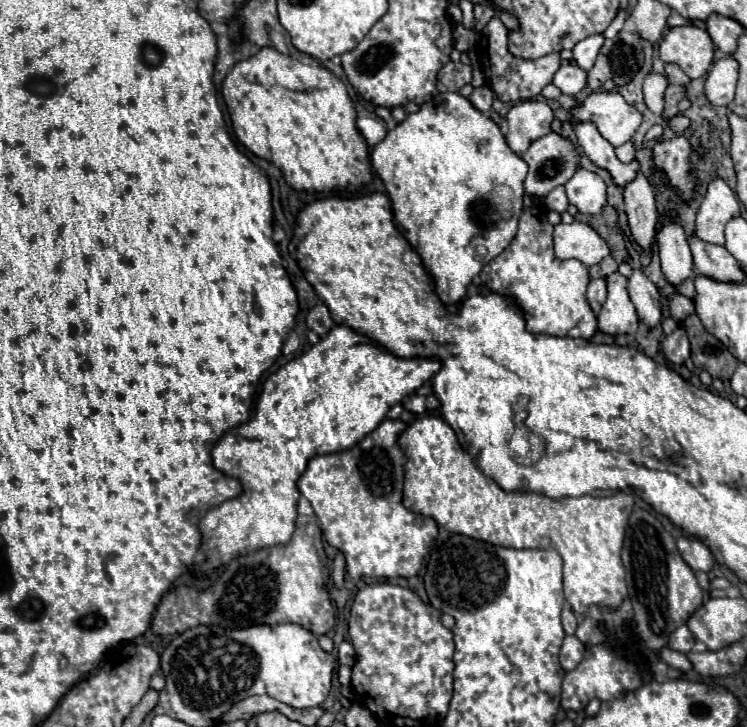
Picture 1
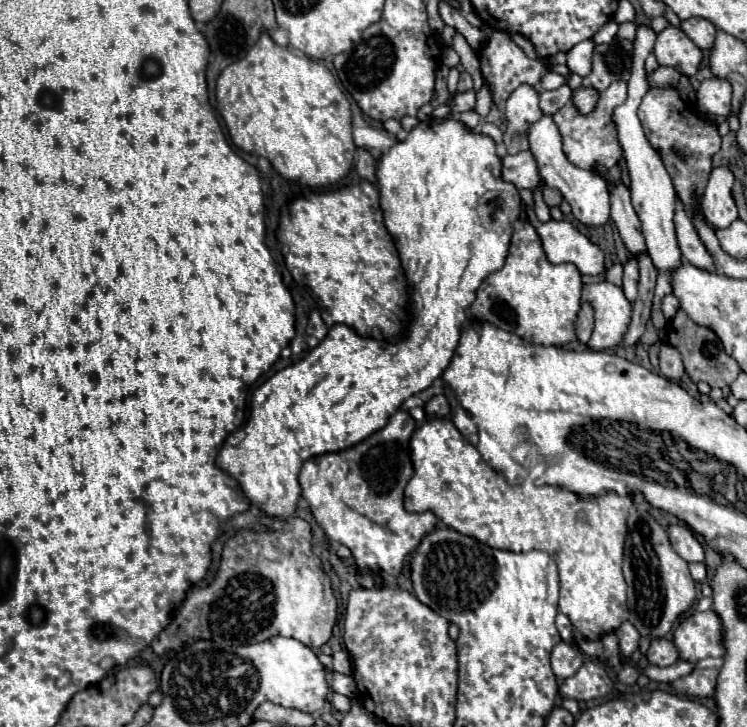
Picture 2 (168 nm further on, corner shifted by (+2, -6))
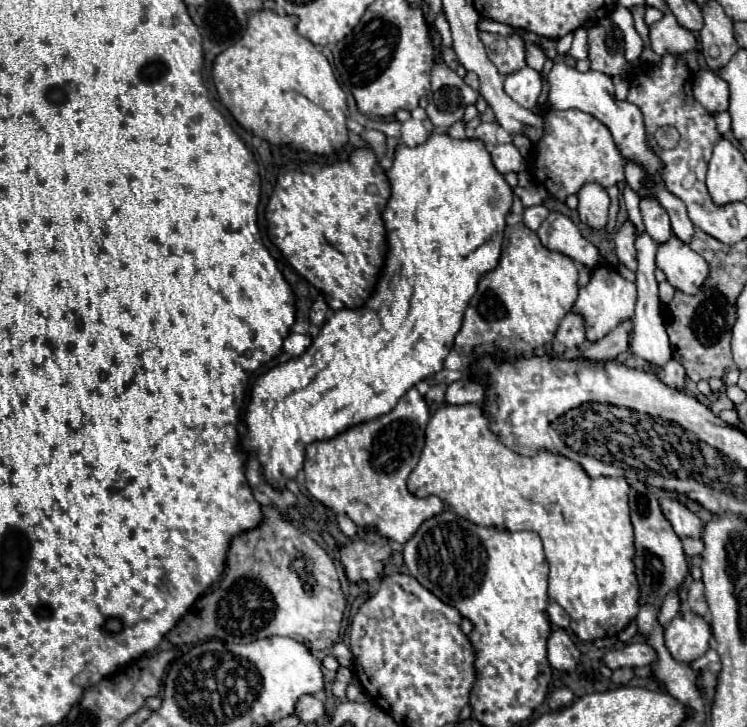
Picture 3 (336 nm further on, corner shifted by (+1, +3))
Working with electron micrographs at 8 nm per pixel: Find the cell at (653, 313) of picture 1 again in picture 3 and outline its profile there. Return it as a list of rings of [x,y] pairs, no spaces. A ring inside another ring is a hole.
[[[627,222],[617,234],[615,234],[615,252],[617,252],[617,258],[623,266],[627,266],[631,272],[637,270],[637,260],[635,260],[635,246],[633,246],[633,240],[635,240],[635,226],[631,222]]]

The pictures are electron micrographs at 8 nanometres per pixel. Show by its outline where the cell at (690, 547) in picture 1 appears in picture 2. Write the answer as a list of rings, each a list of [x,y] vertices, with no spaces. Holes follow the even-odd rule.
[[[684,523],[668,525],[668,537],[674,551],[686,561],[704,561],[704,549],[692,529]]]

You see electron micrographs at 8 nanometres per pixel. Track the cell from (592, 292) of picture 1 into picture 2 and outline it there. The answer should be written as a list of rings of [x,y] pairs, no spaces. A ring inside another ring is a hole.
[[[582,303],[580,313],[578,313],[578,319],[576,319],[576,339],[580,343],[588,343],[590,333],[592,333],[592,327],[594,327],[592,307],[588,303]]]

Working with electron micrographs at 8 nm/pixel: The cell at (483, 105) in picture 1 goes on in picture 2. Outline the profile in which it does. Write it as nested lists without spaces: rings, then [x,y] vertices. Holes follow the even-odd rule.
[[[476,111],[460,113],[460,115],[458,115],[458,121],[460,121],[464,127],[468,127],[468,129],[476,129],[476,127],[480,125],[480,117],[478,117]]]

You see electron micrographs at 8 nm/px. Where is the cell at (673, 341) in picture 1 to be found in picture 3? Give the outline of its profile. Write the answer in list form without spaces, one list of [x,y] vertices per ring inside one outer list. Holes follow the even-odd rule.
[[[671,358],[665,366],[663,366],[663,382],[667,382],[669,386],[677,388],[677,390],[683,390],[685,388],[685,368],[675,360]]]

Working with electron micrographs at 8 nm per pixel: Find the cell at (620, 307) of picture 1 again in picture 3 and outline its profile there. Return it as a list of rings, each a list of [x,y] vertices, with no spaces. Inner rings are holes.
[[[605,264],[605,266],[595,268],[593,274],[591,274],[589,284],[579,290],[579,298],[577,298],[577,304],[575,304],[573,312],[583,314],[585,328],[587,328],[587,340],[597,342],[597,340],[605,338],[623,318],[633,318],[635,300],[637,300],[635,284],[621,278],[613,266]]]

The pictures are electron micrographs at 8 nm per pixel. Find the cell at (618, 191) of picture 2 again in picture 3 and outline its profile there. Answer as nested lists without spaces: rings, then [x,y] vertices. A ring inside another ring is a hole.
[[[637,234],[635,238],[635,248],[637,248],[637,262],[639,262],[639,268],[637,268],[637,292],[639,292],[639,298],[637,298],[637,306],[635,306],[635,316],[633,316],[633,334],[631,334],[631,350],[657,364],[657,366],[663,366],[669,358],[671,358],[671,344],[669,344],[669,338],[667,338],[667,332],[665,332],[665,324],[663,324],[663,318],[659,316],[659,296],[657,296],[657,282],[655,282],[655,254],[657,254],[657,244],[651,240],[649,234]]]

